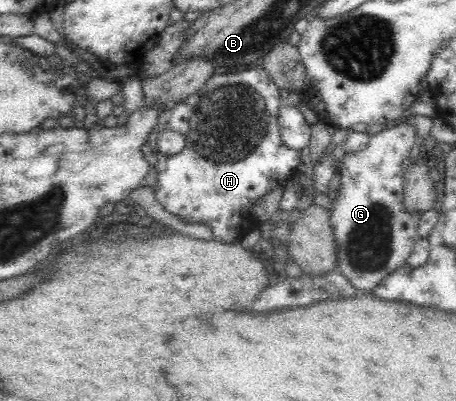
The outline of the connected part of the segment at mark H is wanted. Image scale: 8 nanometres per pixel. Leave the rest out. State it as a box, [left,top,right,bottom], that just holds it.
[147,67,301,244]

